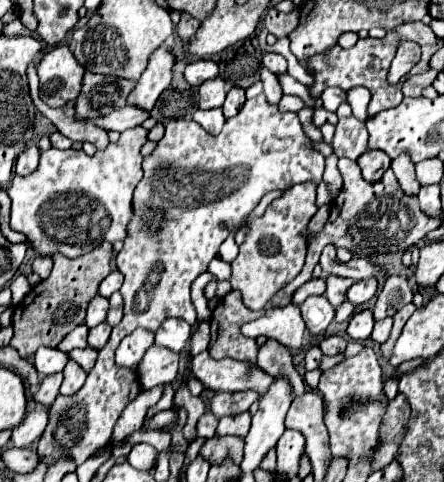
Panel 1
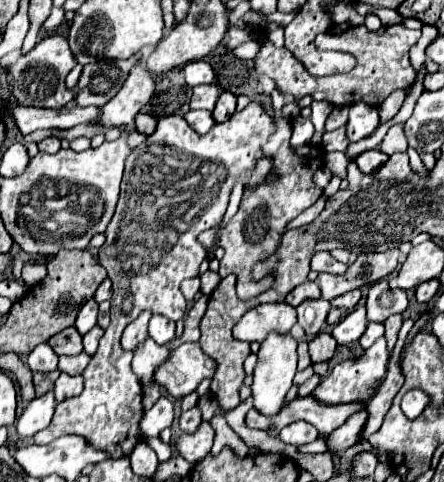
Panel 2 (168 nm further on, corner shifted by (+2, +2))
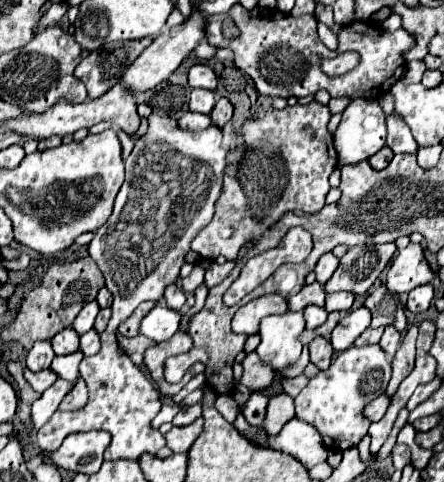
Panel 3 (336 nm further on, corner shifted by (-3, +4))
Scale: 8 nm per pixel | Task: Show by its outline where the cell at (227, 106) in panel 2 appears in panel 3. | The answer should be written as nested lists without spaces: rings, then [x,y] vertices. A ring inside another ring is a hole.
[[[221,97],[217,101],[217,105],[213,107],[213,111],[211,111],[211,119],[213,119],[213,123],[217,127],[223,127],[225,123],[231,121],[231,117],[233,117],[233,105],[231,105],[231,101],[227,97]]]

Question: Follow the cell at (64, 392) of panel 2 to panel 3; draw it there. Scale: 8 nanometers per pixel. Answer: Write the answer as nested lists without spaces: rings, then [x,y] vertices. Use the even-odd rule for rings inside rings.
[[[79,377],[79,379],[75,381],[75,387],[73,387],[73,389],[65,395],[65,399],[61,401],[59,409],[61,409],[61,411],[79,409],[79,407],[83,407],[85,403],[87,403],[87,385],[85,385],[83,377]]]

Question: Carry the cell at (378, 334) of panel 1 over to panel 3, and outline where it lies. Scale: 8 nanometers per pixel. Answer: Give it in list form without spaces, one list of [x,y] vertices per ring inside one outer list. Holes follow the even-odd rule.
[[[369,327],[369,329],[365,329],[365,333],[355,341],[355,347],[363,347],[363,345],[369,345],[369,343],[379,343],[381,335],[383,335],[383,327],[377,327],[377,329]]]

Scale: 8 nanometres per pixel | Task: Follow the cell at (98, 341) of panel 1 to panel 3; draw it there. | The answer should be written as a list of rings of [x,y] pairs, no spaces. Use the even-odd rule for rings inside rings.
[[[95,329],[87,331],[83,337],[81,337],[81,351],[83,355],[95,355],[101,347],[101,339],[99,339],[99,333]]]

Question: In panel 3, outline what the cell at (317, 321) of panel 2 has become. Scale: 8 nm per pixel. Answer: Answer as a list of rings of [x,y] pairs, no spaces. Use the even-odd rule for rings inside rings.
[[[315,305],[305,307],[303,309],[303,315],[305,315],[305,321],[307,321],[307,329],[317,329],[327,319],[325,307],[315,307]]]

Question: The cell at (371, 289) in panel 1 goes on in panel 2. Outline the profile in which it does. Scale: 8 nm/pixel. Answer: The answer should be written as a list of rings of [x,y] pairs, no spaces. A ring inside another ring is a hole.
[[[354,289],[354,293],[344,293],[342,297],[336,297],[334,301],[330,301],[330,305],[332,305],[332,307],[338,307],[338,309],[350,311],[350,309],[356,307],[358,301],[360,301],[360,291]]]

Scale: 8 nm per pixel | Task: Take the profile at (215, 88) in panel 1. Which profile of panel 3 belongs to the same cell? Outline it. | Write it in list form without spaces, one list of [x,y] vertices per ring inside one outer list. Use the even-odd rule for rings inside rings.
[[[203,89],[191,91],[191,101],[189,101],[191,111],[199,111],[199,113],[209,115],[213,107],[215,107],[215,91],[203,91]]]

